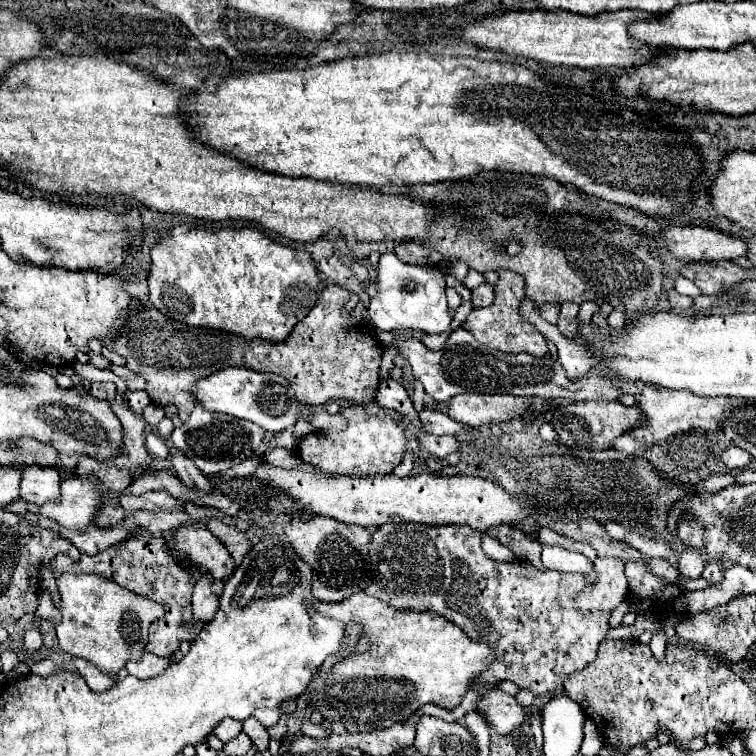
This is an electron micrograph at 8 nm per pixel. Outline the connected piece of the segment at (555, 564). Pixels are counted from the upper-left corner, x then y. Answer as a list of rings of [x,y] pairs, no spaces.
[[[544,545],[542,547],[542,563],[546,569],[566,571],[566,573],[582,573],[594,579],[594,569],[588,557],[578,551],[566,551],[560,545]]]

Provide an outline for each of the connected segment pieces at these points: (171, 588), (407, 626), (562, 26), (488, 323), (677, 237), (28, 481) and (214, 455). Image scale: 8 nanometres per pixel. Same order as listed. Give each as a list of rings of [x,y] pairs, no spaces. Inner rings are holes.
[[[136,531],[132,537],[96,553],[96,555],[86,555],[82,553],[78,561],[68,559],[68,555],[58,555],[54,561],[54,575],[58,577],[64,571],[72,571],[72,573],[96,573],[102,577],[108,577],[112,581],[116,581],[122,587],[128,587],[130,591],[144,595],[152,601],[158,601],[164,607],[164,617],[156,619],[150,625],[150,641],[146,645],[148,653],[154,653],[158,657],[170,659],[182,641],[190,641],[196,637],[196,633],[192,631],[194,625],[196,627],[204,627],[204,621],[196,621],[192,615],[192,589],[198,581],[198,577],[184,565],[184,561],[180,561],[172,549],[168,547],[168,541],[158,535],[146,535],[142,531]],[[184,623],[190,623],[192,627],[184,627]]]
[[[364,591],[340,603],[320,603],[314,599],[312,605],[324,617],[342,623],[360,623],[364,629],[362,635],[372,639],[370,653],[346,657],[332,667],[330,675],[314,675],[308,685],[310,709],[318,711],[328,723],[344,723],[348,733],[386,729],[386,723],[406,721],[426,703],[434,703],[448,711],[458,707],[476,677],[480,677],[492,663],[492,657],[496,657],[492,645],[472,641],[458,625],[438,617],[438,613],[398,611]]]
[[[508,11],[502,15],[494,15],[492,19],[484,19],[480,23],[472,23],[464,27],[464,39],[490,49],[502,49],[506,53],[546,61],[552,65],[566,67],[582,67],[582,69],[610,69],[610,67],[638,67],[652,63],[658,59],[664,49],[642,45],[628,33],[628,25],[632,21],[650,21],[656,15],[646,11],[610,11],[598,15],[578,15],[568,11]]]
[[[500,269],[498,275],[500,275],[500,279],[498,279],[498,283],[494,287],[494,303],[488,305],[488,307],[482,307],[482,309],[472,309],[462,327],[466,331],[470,331],[476,337],[476,341],[480,341],[480,343],[484,343],[488,347],[496,347],[496,349],[506,351],[506,353],[526,351],[526,353],[530,353],[534,357],[544,357],[548,353],[546,339],[542,337],[542,333],[538,333],[520,315],[520,303],[526,297],[524,295],[524,279],[518,273],[508,271],[508,269]]]
[[[670,227],[660,245],[684,261],[734,261],[748,257],[744,239],[708,227]]]
[[[26,467],[22,475],[22,499],[36,505],[60,501],[60,473],[54,467]]]
[[[196,403],[188,421],[182,423],[180,427],[176,427],[172,431],[170,439],[178,449],[182,449],[196,463],[196,467],[202,473],[210,475],[210,473],[226,471],[226,469],[234,467],[236,463],[248,459],[252,453],[256,453],[258,445],[262,443],[262,435],[264,435],[264,429],[258,427],[256,423],[252,423],[252,421],[234,419],[234,417],[228,417],[228,415],[222,415],[222,413],[218,413],[214,417],[214,413],[206,411],[204,407],[200,407]]]

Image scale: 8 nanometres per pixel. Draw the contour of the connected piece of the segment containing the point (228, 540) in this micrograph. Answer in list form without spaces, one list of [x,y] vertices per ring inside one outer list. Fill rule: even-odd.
[[[212,519],[212,521],[208,523],[208,531],[212,531],[212,533],[228,547],[230,555],[234,557],[234,563],[240,565],[242,559],[244,559],[244,555],[246,555],[248,549],[250,549],[248,537],[246,537],[240,529],[232,527],[232,525],[226,525],[226,523],[222,523],[220,519]]]

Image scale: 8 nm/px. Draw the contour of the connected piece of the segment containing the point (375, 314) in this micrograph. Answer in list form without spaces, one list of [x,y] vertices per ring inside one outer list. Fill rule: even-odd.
[[[384,253],[378,263],[376,273],[378,295],[370,299],[368,317],[370,323],[380,331],[396,329],[418,329],[428,335],[432,333],[452,333],[452,315],[446,305],[446,295],[440,287],[446,287],[444,275],[434,267],[420,267],[402,263],[394,253]]]

